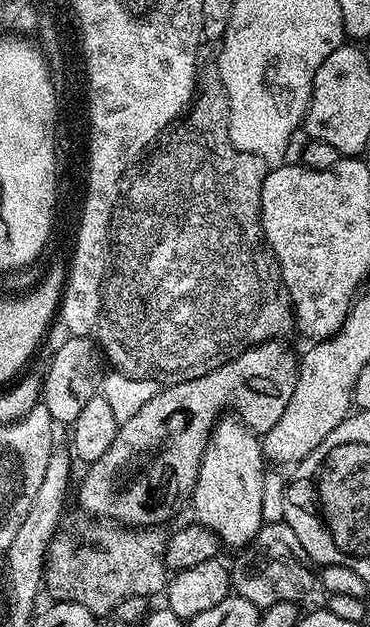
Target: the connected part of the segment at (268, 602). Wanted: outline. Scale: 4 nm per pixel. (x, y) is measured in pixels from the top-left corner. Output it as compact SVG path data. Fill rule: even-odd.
M285 522L266 523L247 546L238 552L239 555L229 563L229 587L234 594L253 601L260 609L272 607L278 603L299 603L302 595L317 583L311 558L301 549L297 533L289 529Z

